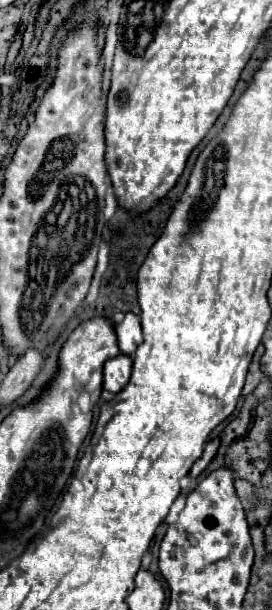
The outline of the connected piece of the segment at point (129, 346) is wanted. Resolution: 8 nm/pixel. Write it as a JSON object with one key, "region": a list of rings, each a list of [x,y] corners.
{"region":[[[126,313],[122,323],[116,325],[116,335],[118,335],[120,351],[126,353],[126,355],[134,355],[134,351],[142,343],[142,325],[140,325],[140,319],[134,313]]]}

